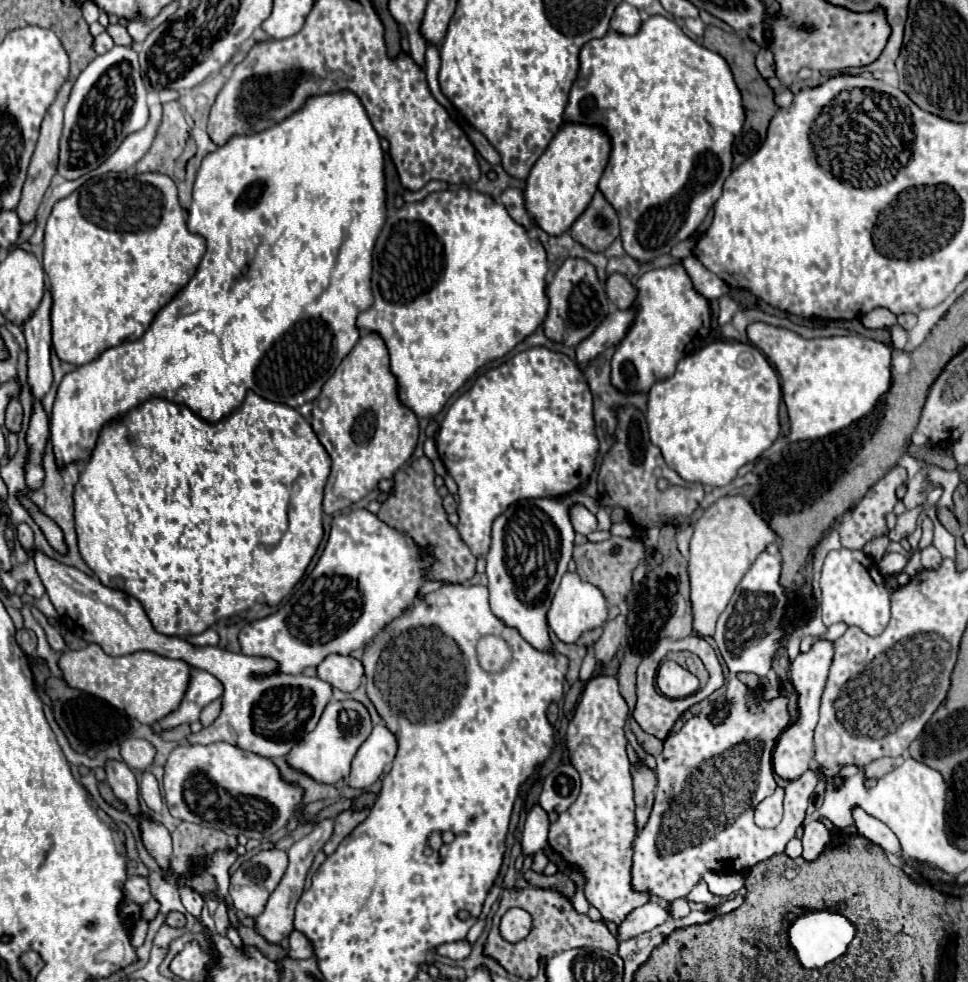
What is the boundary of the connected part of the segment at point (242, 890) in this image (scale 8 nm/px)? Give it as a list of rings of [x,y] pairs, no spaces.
[[[274,848],[262,850],[246,860],[230,876],[230,896],[234,908],[246,916],[260,916],[286,868],[288,854]]]

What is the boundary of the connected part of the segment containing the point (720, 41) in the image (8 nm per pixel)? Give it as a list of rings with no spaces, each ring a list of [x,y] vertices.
[[[708,26],[706,34],[704,34],[704,46],[712,48],[714,52],[720,52],[720,56],[724,56],[724,60],[728,60],[732,74],[734,74],[734,80],[736,80],[736,86],[742,92],[742,100],[744,100],[744,108],[746,108],[746,122],[744,122],[744,128],[734,144],[734,164],[740,164],[746,158],[750,158],[754,152],[758,152],[758,148],[766,140],[768,124],[778,110],[778,106],[774,104],[774,90],[768,86],[766,78],[762,78],[760,72],[756,70],[754,58],[758,54],[760,46],[756,42],[752,42],[748,36],[736,34],[736,32],[724,32],[722,28]]]

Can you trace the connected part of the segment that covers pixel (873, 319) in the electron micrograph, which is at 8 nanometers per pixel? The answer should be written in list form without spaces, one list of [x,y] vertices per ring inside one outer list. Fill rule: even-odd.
[[[876,308],[872,312],[868,312],[864,318],[862,318],[862,324],[870,330],[876,330],[876,328],[892,328],[896,324],[896,316],[892,312],[888,312],[886,308]]]

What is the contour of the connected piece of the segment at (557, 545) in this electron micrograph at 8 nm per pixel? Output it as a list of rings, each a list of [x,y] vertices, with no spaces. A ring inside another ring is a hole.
[[[580,492],[568,496],[568,500],[528,500],[514,504],[504,514],[500,514],[492,524],[492,546],[486,556],[486,574],[490,590],[490,608],[506,626],[516,628],[520,636],[540,652],[552,652],[552,642],[548,636],[546,614],[550,602],[560,586],[560,578],[568,568],[574,546],[574,528],[570,522],[568,508],[572,504],[584,504],[590,512],[598,512],[600,504],[596,498],[588,498]],[[542,516],[542,538],[536,534],[536,546],[528,540],[534,538],[534,532],[540,532]]]

